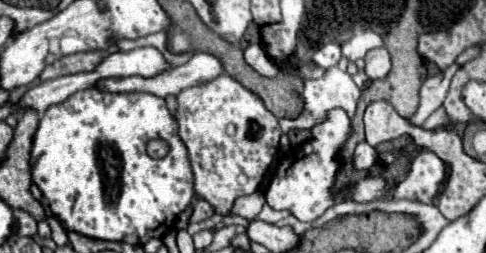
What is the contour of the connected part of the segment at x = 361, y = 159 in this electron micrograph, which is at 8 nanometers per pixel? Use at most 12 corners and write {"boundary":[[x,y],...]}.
{"boundary":[[360,142],[354,150],[352,166],[370,170],[378,154],[368,142]]}

